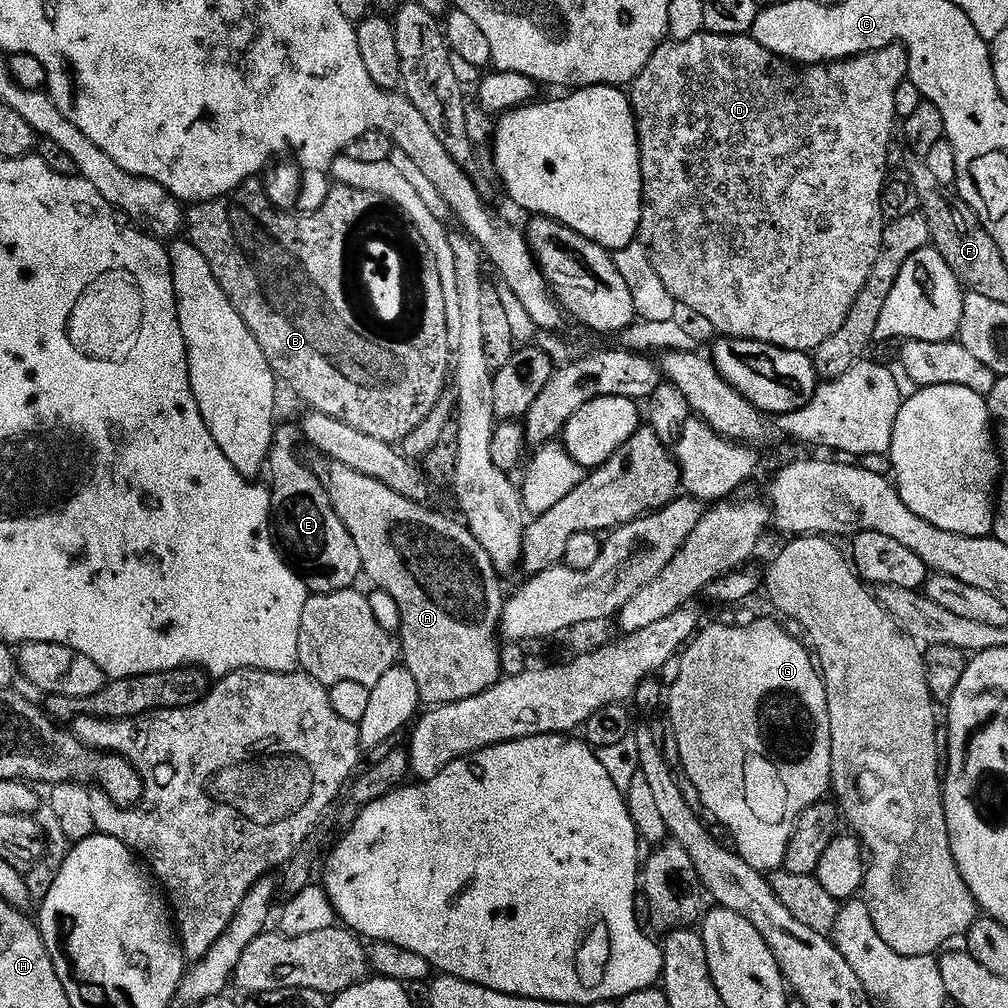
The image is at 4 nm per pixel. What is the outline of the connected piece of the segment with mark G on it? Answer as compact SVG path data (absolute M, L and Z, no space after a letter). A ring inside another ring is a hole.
M756 620L753 624L744 624L739 628L736 624L712 624L701 627L690 643L683 649L679 657L680 673L676 676L672 688L666 692L666 716L671 731L678 738L679 767L684 768L688 780L694 791L700 795L704 803L703 811L713 816L726 831L732 835L731 843L735 851L740 853L747 864L754 866L754 870L771 874L783 869L786 858L786 846L798 818L810 806L821 803L824 795L829 795L832 786L832 735L830 734L830 710L826 702L826 686L820 669L814 663L814 656L807 647L803 648L786 629L772 620Z

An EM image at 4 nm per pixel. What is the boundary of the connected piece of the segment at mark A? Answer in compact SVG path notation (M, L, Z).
M324 458L317 459L317 461L317 464L314 464L317 473L324 474L328 468L328 476L323 477L324 486L328 489L328 497L338 514L338 518L342 518L346 530L350 530L350 538L354 538L354 546L358 546L358 554L362 554L363 575L369 576L376 583L375 587L379 591L390 594L390 598L394 598L394 602L398 602L398 610L402 610L398 648L402 653L403 667L408 668L410 674L414 674L414 682L418 682L418 694L421 701L428 706L453 704L454 702L462 702L466 698L474 698L494 687L502 679L500 670L500 651L502 648L499 643L496 645L496 640L498 641L500 619L504 613L506 592L500 589L502 576L490 562L490 554L486 554L486 550L482 550L482 546L476 541L474 534L459 519L456 519L457 521L451 520L450 517L443 516L440 512L431 512L430 509L424 508L428 506L423 503L410 498L402 498L402 494L390 490L390 486L382 486L382 482L378 482L374 478L366 478L366 474L358 474L358 470L350 470L341 464L329 463Z

